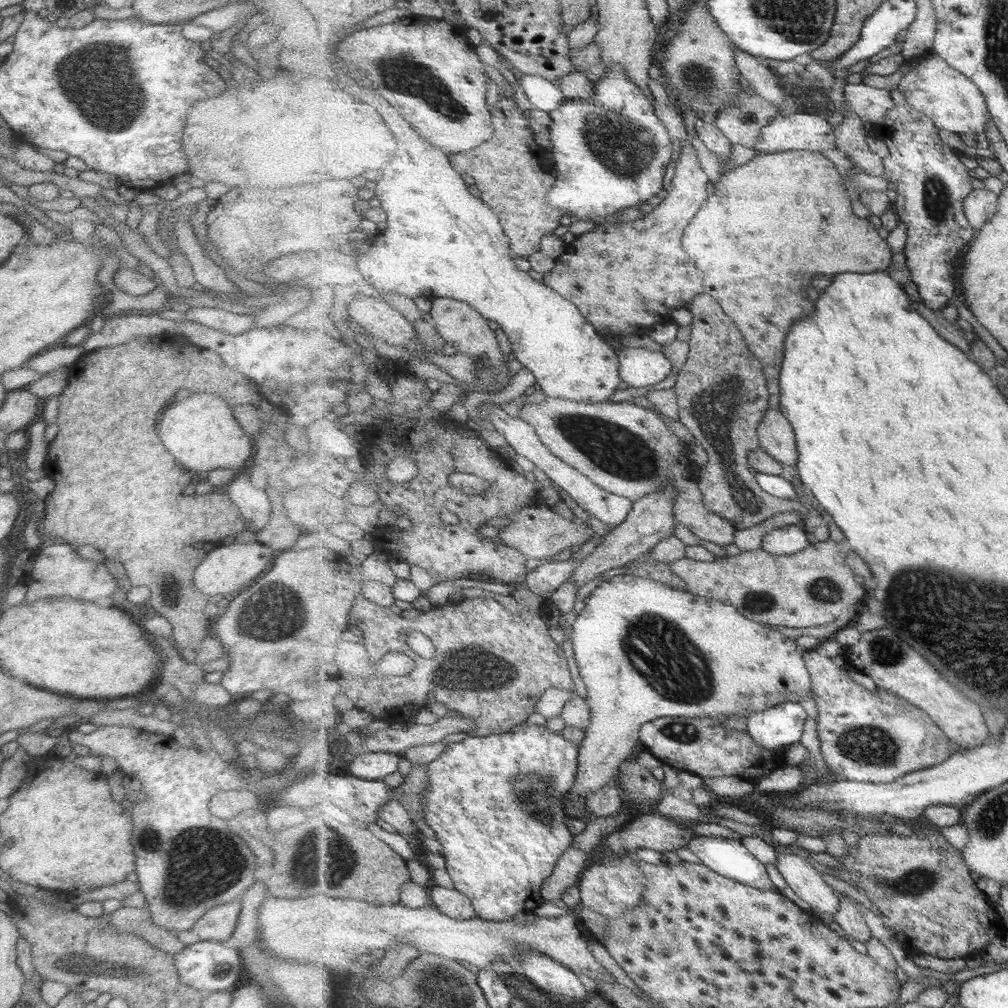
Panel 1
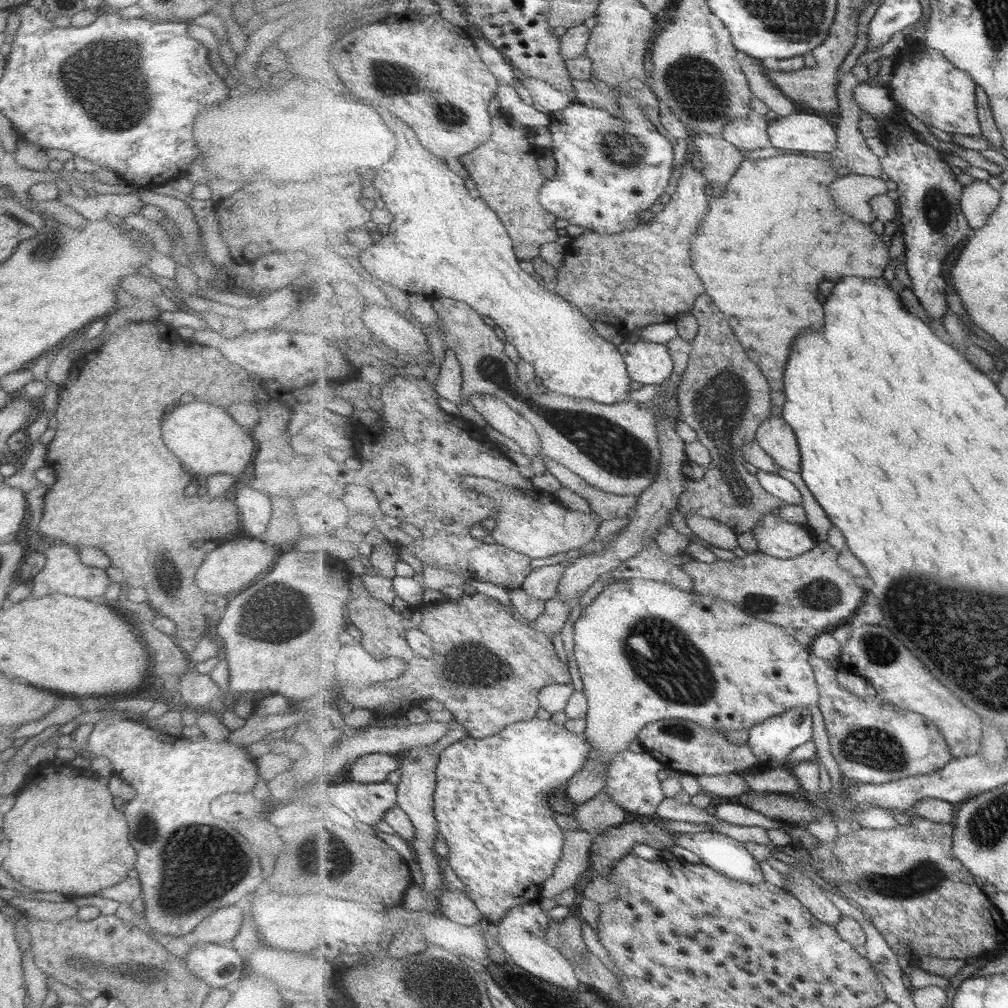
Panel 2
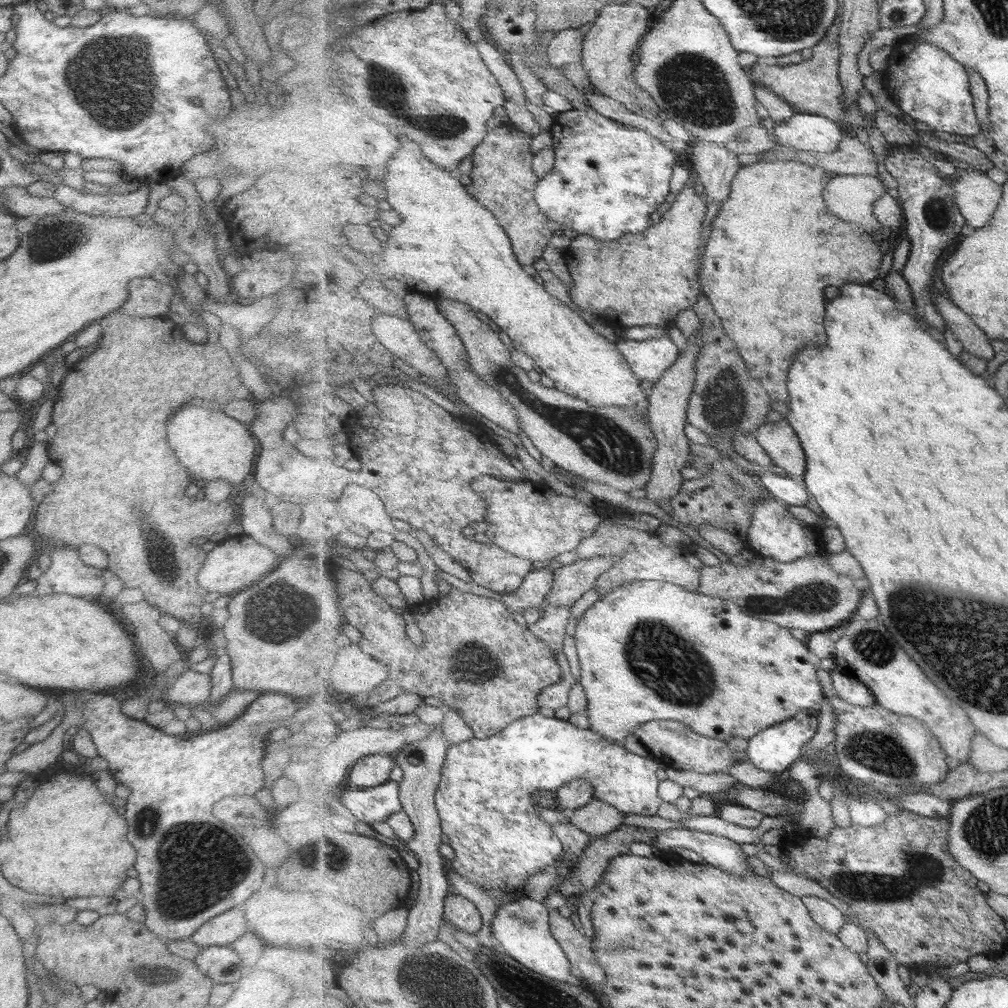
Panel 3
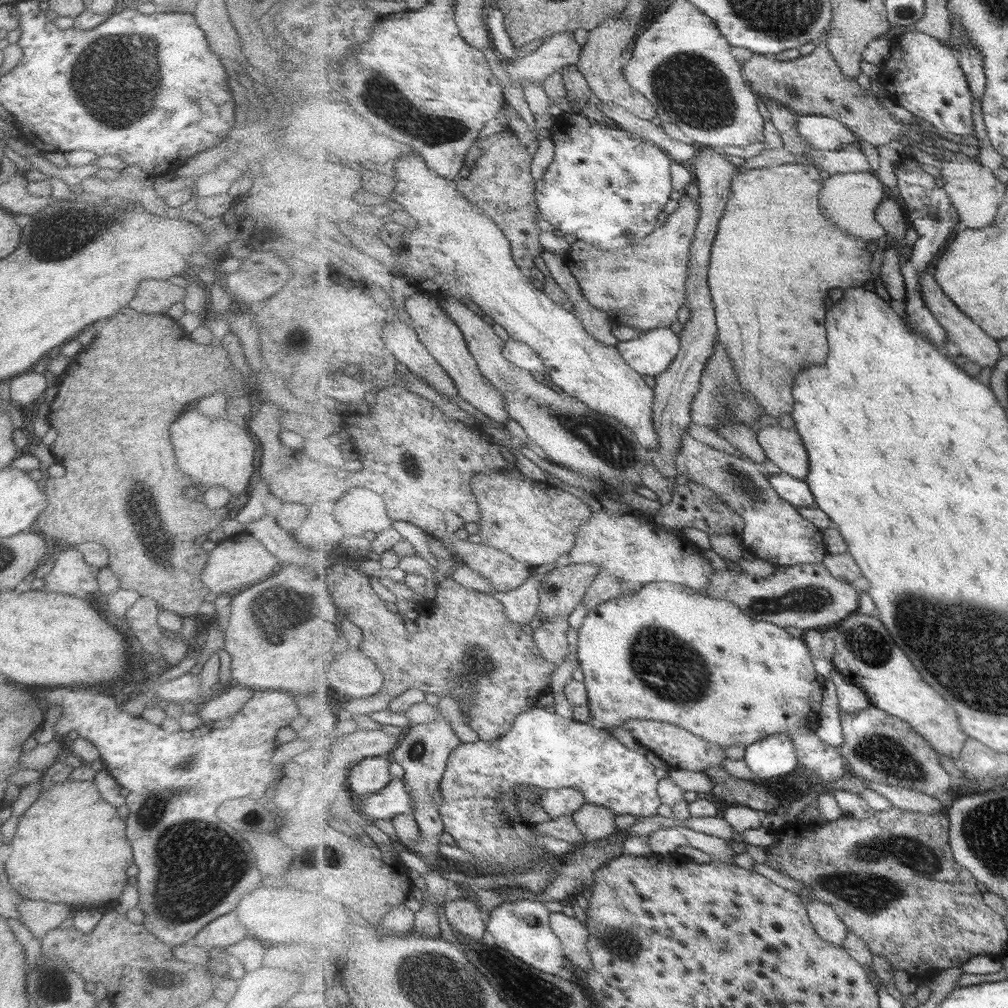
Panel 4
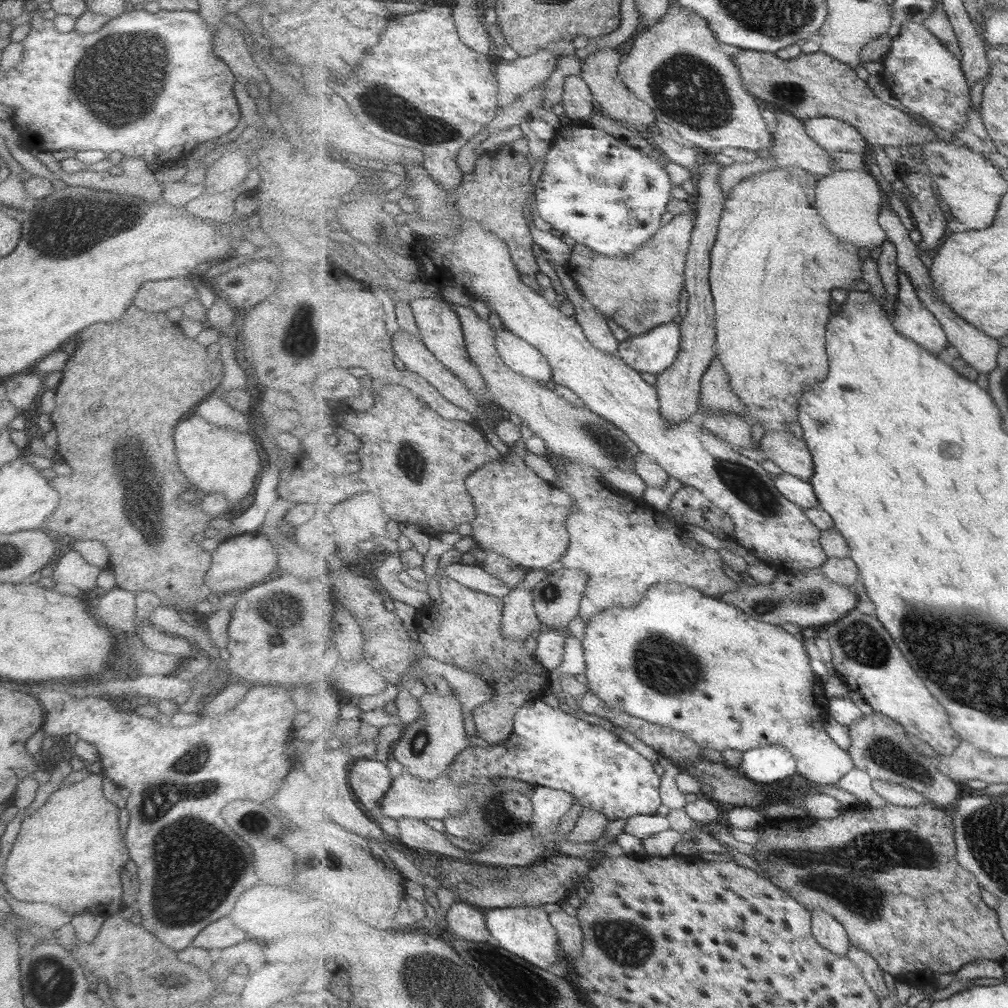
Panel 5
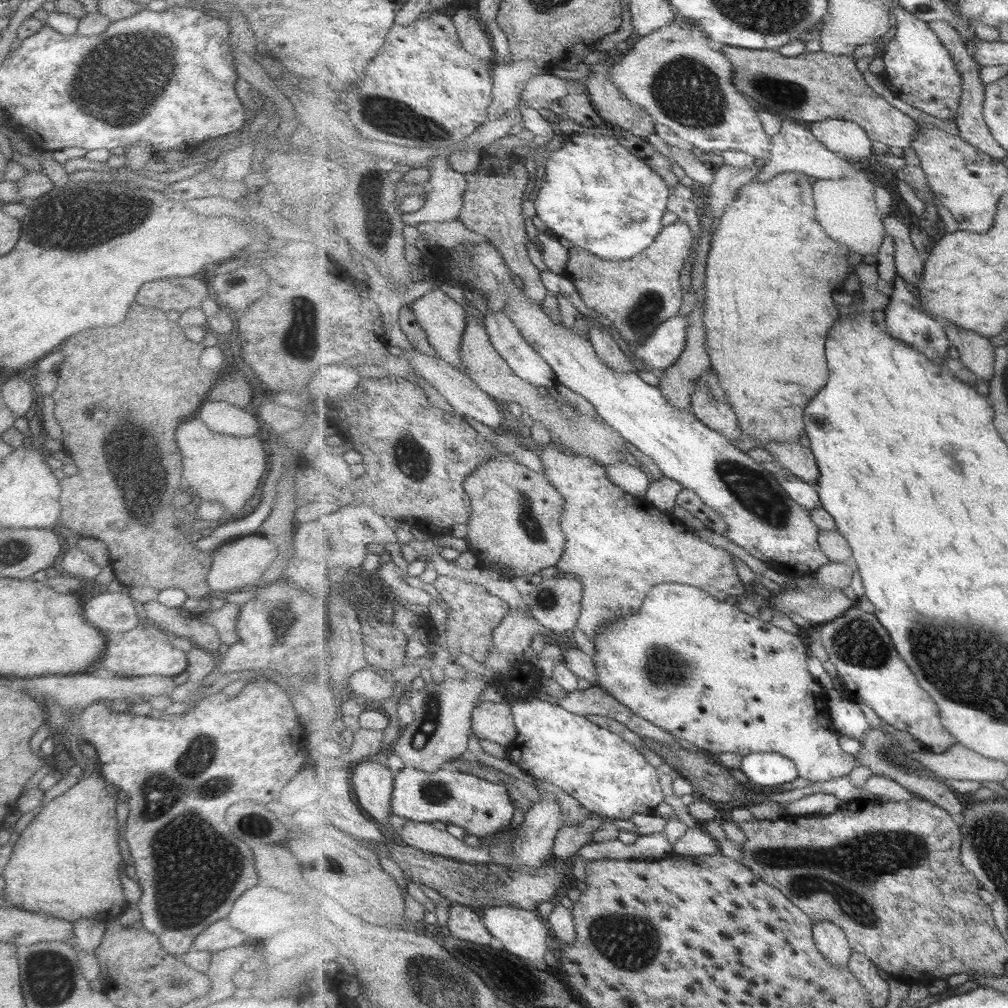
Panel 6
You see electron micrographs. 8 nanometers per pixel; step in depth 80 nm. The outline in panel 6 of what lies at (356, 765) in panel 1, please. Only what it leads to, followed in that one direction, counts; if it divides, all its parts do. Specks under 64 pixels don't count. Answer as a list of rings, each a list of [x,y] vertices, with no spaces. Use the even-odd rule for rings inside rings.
[[[363,761],[354,770],[352,784],[358,803],[382,828],[387,826],[387,818],[393,814],[395,782],[391,769],[377,762]]]

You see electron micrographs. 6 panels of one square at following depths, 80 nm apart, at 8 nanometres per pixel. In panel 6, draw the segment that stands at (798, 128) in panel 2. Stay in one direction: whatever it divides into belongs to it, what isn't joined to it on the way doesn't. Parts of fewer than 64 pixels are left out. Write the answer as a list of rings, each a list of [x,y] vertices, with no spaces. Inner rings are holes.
[[[829,118],[810,124],[810,131],[831,152],[865,161],[873,154],[873,142],[864,128],[853,121]]]

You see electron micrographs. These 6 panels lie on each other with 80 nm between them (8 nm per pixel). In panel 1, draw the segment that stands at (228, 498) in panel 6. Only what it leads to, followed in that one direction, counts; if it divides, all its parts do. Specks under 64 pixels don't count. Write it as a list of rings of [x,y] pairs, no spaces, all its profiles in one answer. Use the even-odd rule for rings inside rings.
[[[189,393],[183,400],[173,400],[163,408],[159,424],[159,440],[165,450],[192,474],[214,468],[239,468],[253,452],[253,439],[237,426],[229,406],[219,395]]]

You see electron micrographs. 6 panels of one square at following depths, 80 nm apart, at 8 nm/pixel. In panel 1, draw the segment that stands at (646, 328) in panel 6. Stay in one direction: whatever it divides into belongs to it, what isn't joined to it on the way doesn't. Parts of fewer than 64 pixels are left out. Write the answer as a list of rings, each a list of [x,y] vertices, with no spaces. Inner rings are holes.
[[[685,141],[678,147],[678,161],[670,191],[662,201],[656,202],[650,213],[626,224],[599,224],[595,231],[575,236],[573,241],[566,244],[566,251],[556,258],[552,272],[543,276],[544,283],[573,301],[598,331],[606,328],[616,337],[629,336],[636,334],[641,325],[651,326],[654,321],[660,324],[672,322],[672,310],[687,309],[693,299],[704,292],[703,274],[684,249],[683,243],[685,231],[710,197],[707,184],[711,180],[699,162],[694,144],[695,141]]]

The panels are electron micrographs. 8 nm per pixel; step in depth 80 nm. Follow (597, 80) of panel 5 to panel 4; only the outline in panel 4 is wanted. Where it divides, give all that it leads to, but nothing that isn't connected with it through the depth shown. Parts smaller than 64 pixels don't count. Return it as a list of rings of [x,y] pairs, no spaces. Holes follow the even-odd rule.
[[[625,12],[616,17],[608,17],[590,32],[588,41],[582,46],[583,52],[580,61],[576,65],[595,93],[595,101],[614,102],[638,117],[658,121],[657,107],[642,92],[629,84],[623,72],[627,63],[623,59],[623,54],[629,48],[629,44],[635,43],[640,34],[637,21],[634,23],[629,20],[629,16],[625,16]]]

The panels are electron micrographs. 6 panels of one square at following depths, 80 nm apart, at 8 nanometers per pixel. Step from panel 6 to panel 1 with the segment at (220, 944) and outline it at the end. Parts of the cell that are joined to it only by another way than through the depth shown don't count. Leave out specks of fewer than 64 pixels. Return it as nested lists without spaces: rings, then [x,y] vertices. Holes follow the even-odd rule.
[[[231,900],[229,904],[217,904],[209,908],[193,924],[191,931],[197,935],[199,941],[211,940],[223,943],[232,937],[240,910],[241,904],[237,900]]]

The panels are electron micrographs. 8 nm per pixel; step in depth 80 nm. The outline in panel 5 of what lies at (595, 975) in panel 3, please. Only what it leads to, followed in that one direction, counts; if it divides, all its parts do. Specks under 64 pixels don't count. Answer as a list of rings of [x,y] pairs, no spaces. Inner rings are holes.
[[[562,910],[549,914],[551,925],[557,930],[560,946],[571,958],[581,957],[584,949],[585,932],[576,917],[569,916]]]

